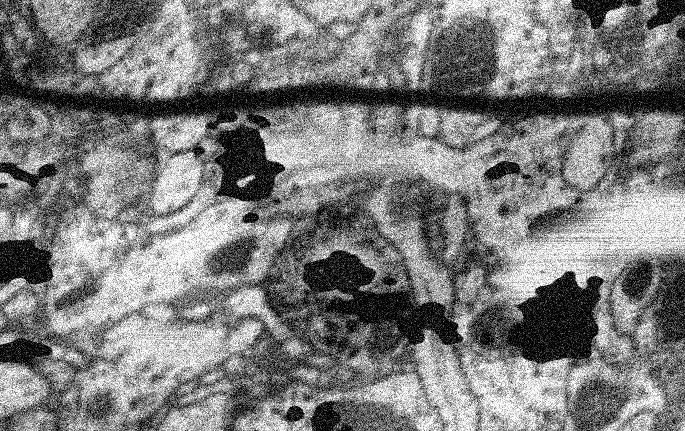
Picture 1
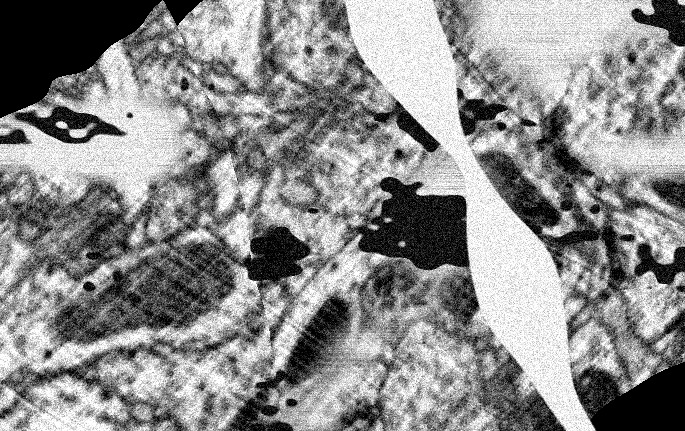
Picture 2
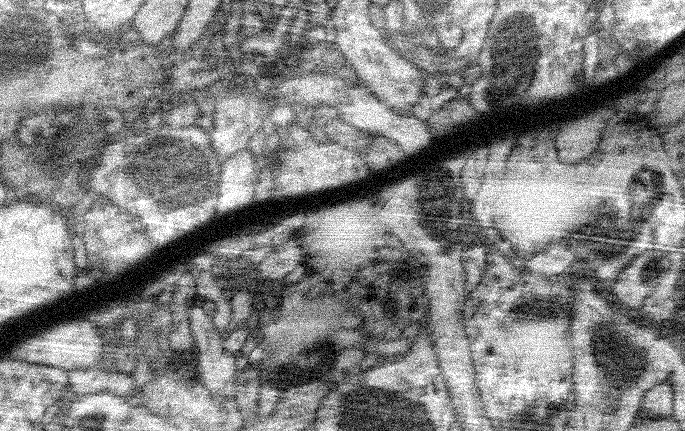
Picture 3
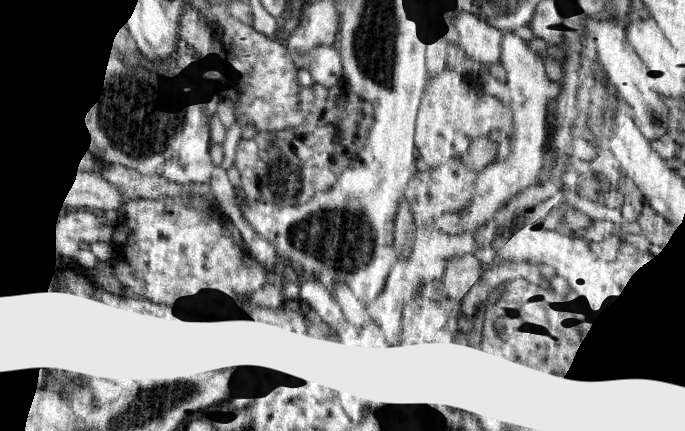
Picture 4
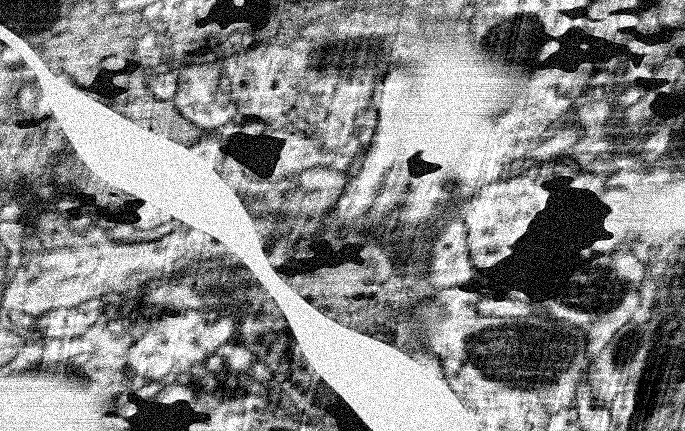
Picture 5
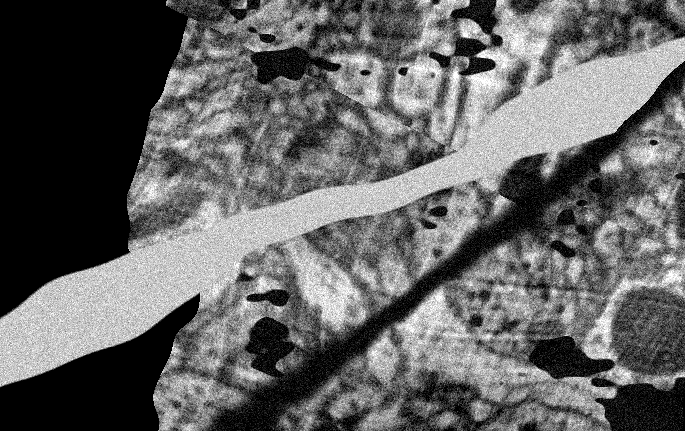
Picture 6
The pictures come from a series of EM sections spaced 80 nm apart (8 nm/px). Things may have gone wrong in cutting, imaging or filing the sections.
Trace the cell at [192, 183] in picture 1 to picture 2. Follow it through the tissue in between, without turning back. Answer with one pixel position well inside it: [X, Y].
[236, 230]

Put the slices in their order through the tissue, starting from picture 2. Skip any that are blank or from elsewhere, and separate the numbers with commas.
2, 4, 3, 6, 1, 5

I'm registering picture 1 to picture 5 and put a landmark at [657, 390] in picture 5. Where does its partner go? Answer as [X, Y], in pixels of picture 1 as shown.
[677, 320]

